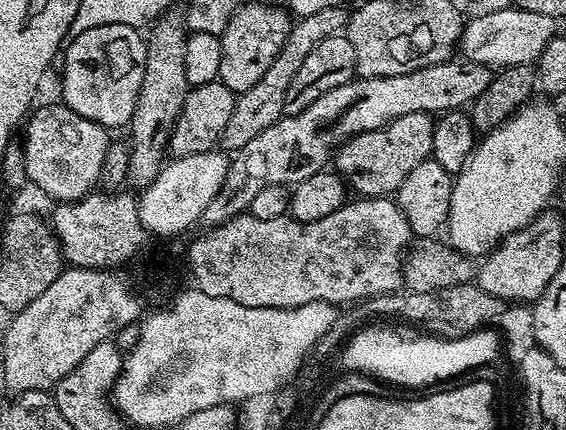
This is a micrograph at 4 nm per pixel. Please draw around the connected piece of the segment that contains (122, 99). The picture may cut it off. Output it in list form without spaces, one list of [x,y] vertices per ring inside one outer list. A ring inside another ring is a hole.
[[[121,23],[88,25],[79,31],[79,34],[77,33],[66,42],[61,53],[61,62],[63,61],[62,104],[69,106],[74,113],[85,119],[93,119],[93,123],[102,125],[108,131],[116,131],[115,129],[121,128],[122,125],[123,128],[130,126],[131,116],[137,107],[137,95],[141,91],[141,79],[145,75],[147,42],[144,34],[136,26]]]

